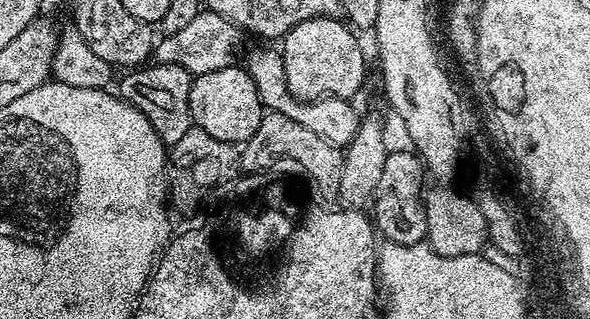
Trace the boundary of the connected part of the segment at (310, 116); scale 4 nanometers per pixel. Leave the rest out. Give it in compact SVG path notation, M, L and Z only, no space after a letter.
M261 44L258 50L253 50L249 54L247 69L255 88L259 92L259 100L266 111L274 110L283 116L291 116L295 124L303 124L303 128L315 132L315 136L323 136L327 144L344 148L349 141L355 137L357 130L361 126L362 115L357 114L353 107L354 103L348 98L317 98L313 102L306 102L303 98L293 95L285 79L285 65L281 59L280 49L268 50L268 45Z

